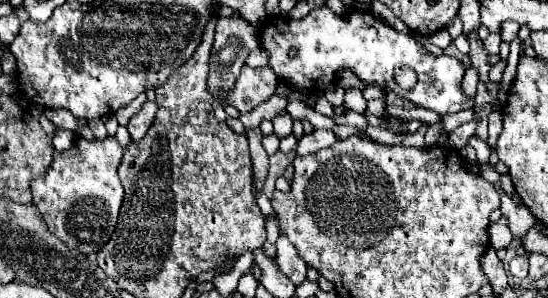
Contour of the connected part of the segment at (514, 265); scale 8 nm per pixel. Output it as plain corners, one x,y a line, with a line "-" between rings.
516,255
509,263
509,271
516,278
523,279
527,277
528,270
528,258
521,258
520,255

